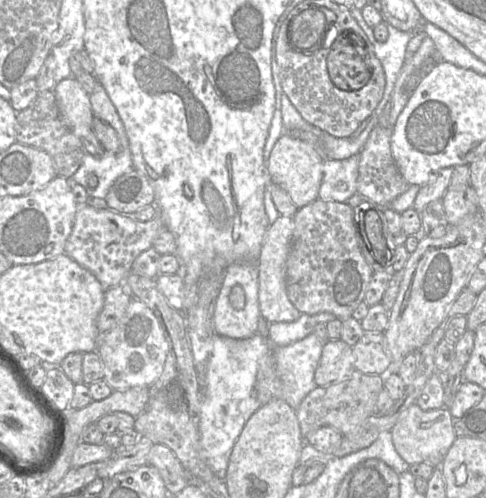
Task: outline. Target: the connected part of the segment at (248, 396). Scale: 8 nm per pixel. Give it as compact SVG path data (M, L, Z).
M328 312L301 314L293 322L269 323L267 337L255 334L248 338L231 338L215 333L201 388L199 433L204 459L217 477L225 479L229 458L238 436L251 415L262 406L255 396L261 358L271 356L275 347L292 344L314 333L317 324L334 319L336 317Z

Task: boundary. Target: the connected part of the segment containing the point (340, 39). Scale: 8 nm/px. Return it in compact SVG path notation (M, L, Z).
M338 32L327 56L327 68L332 83L346 91L362 88L371 77L371 71L347 38L349 33L353 32Z

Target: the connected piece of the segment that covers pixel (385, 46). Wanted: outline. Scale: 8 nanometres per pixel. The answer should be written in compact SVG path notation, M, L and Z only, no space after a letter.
M352 7L350 13L373 45L375 55L381 62L385 73L386 84L383 97L376 107L375 113L368 117L366 123L362 122L359 126L360 130L358 132L362 132L364 129L364 131L371 132L377 125L383 109L390 100L395 82L405 61L406 49L412 38L412 32L401 31L385 21L388 29L388 38L385 42L379 42L375 39L373 28L366 24L361 10Z

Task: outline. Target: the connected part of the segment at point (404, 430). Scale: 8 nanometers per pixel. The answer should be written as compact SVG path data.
M417 403L412 404L400 415L391 429L395 450L410 466L425 462L440 468L445 455L457 438L454 420L447 408L425 411Z

